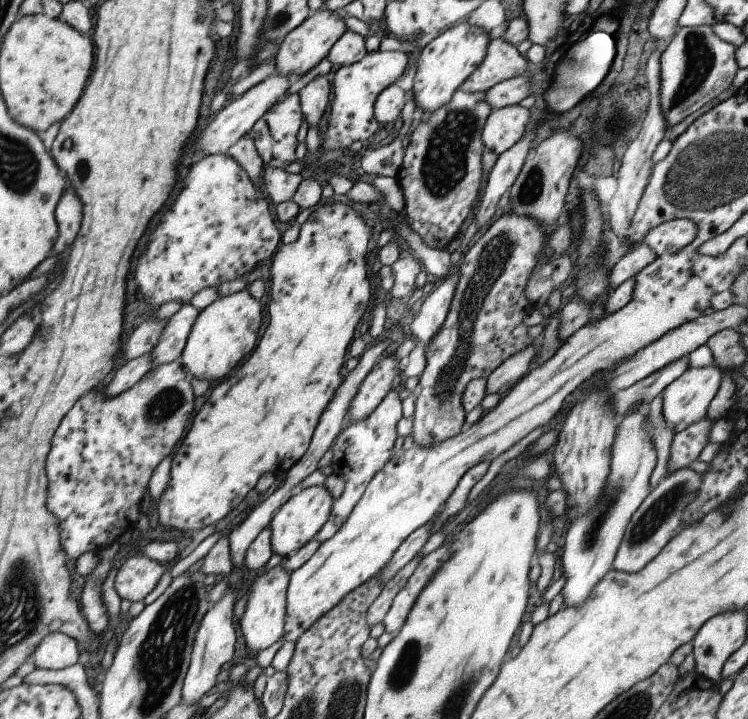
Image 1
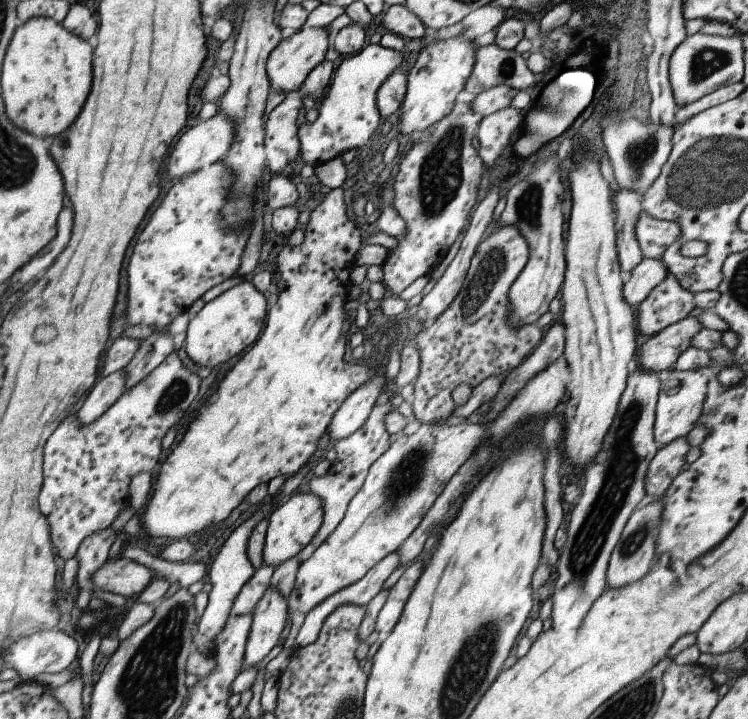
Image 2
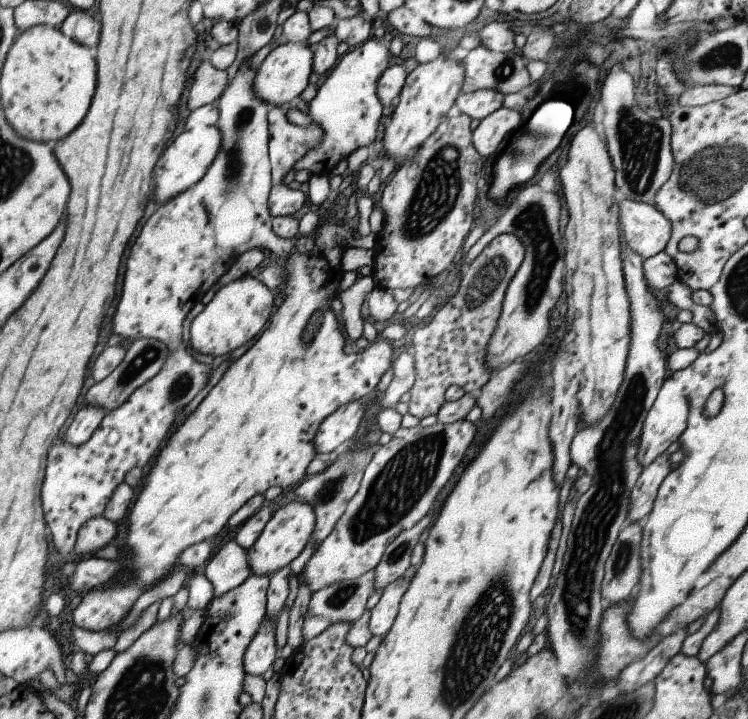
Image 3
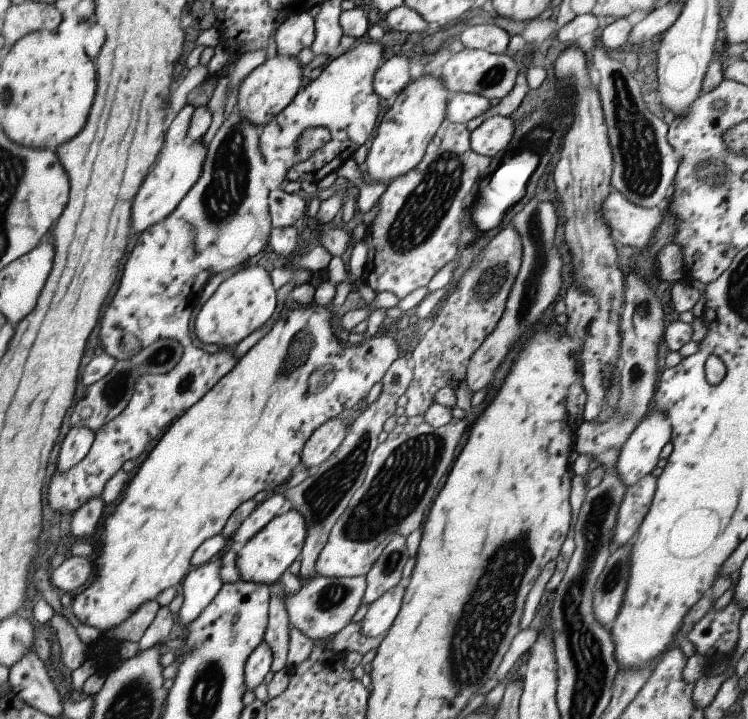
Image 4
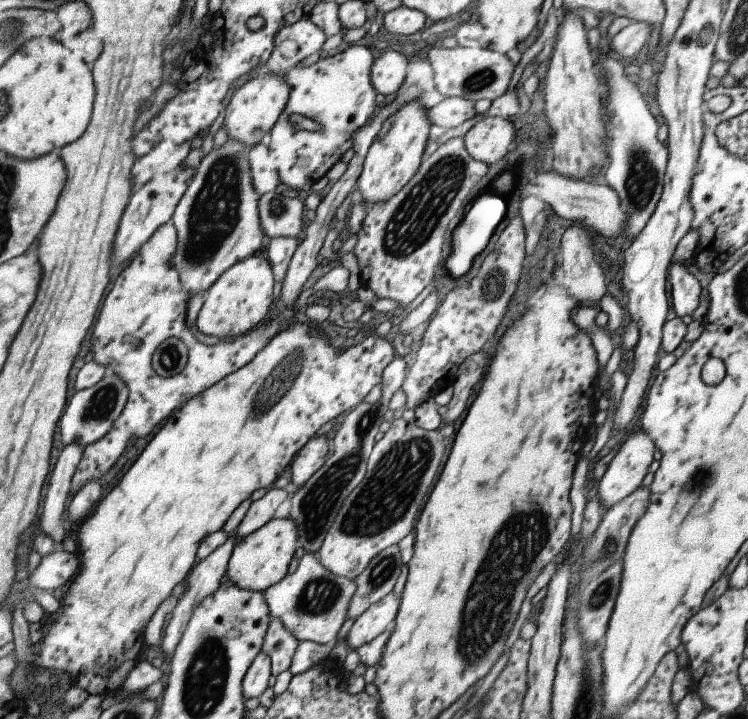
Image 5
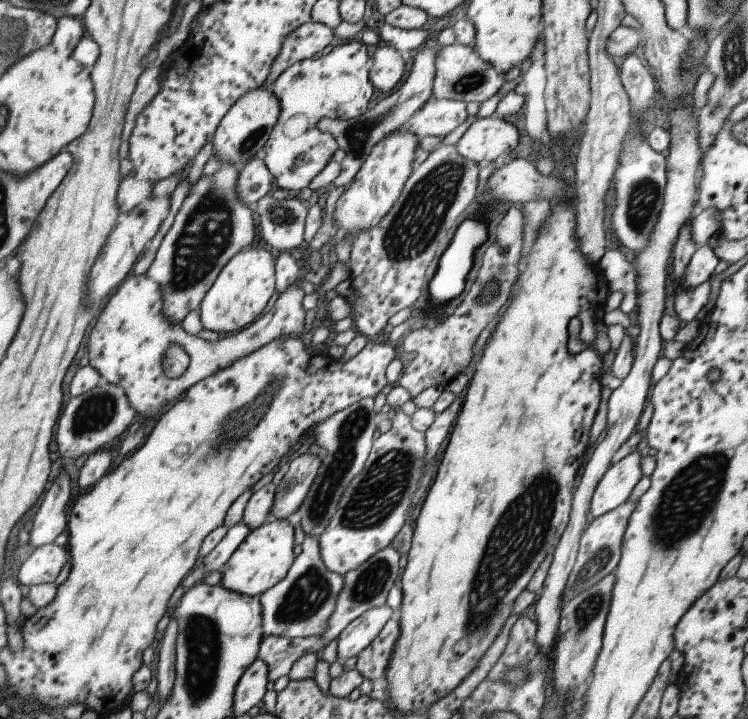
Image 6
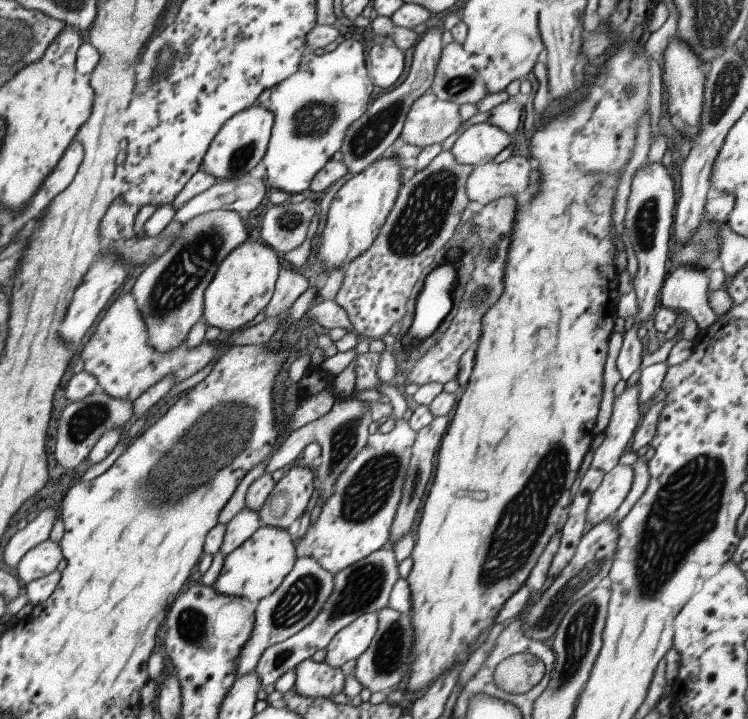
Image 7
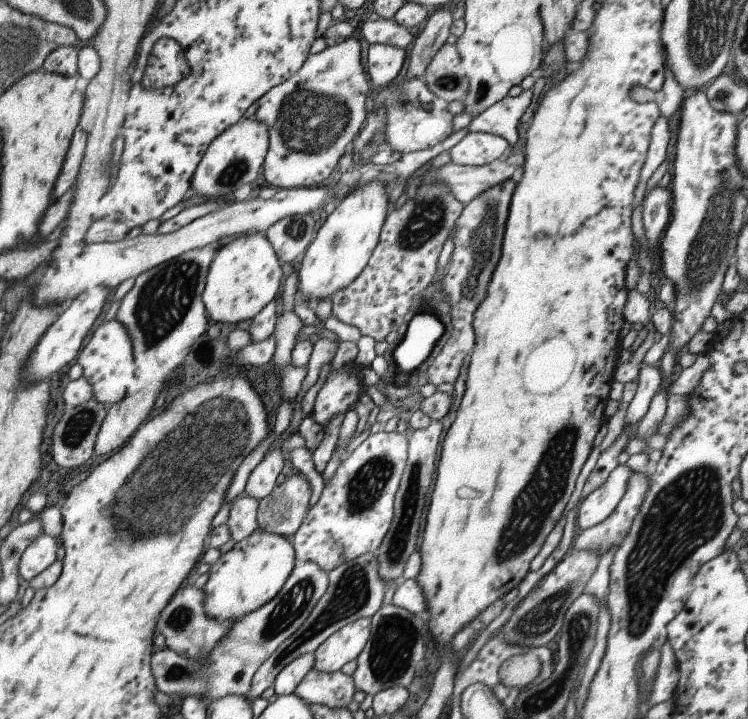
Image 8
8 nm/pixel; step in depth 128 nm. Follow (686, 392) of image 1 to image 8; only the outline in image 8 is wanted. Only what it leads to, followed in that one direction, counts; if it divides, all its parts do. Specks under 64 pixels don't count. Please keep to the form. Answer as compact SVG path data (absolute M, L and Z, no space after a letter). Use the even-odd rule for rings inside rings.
M618 465L599 488L589 492L579 502L575 517L575 525L579 527L579 530L596 526L613 512L617 502L625 493L625 486L627 486L631 472L626 465Z

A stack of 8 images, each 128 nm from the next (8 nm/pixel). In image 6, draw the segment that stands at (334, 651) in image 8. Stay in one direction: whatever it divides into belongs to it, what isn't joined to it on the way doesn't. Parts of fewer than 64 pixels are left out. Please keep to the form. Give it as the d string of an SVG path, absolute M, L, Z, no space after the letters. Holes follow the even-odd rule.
M383 605L379 608L371 608L355 618L337 637L336 661L344 663L345 660L357 657L361 650L373 641L379 634L385 622L391 616L389 606Z

